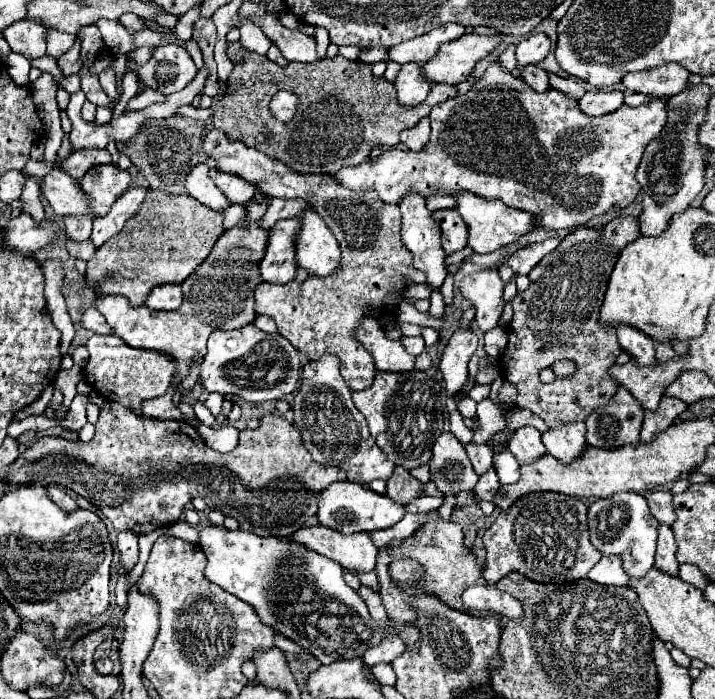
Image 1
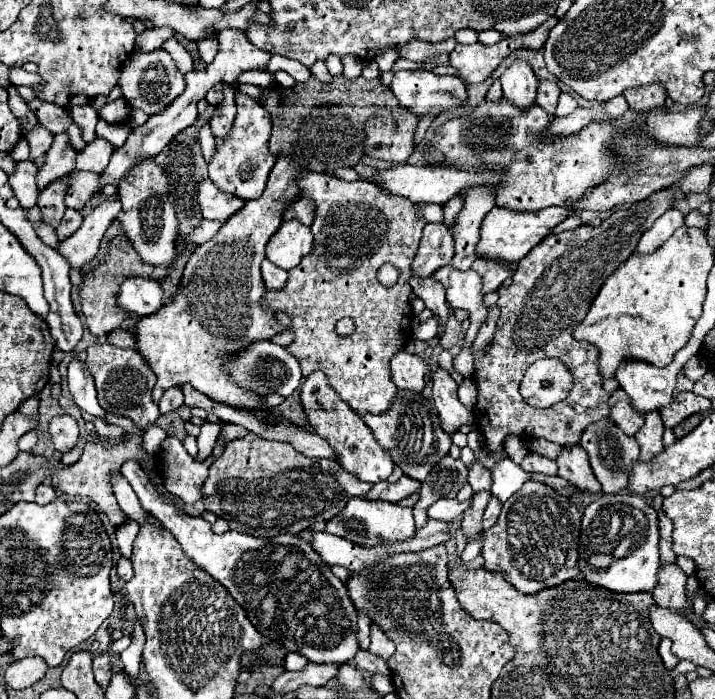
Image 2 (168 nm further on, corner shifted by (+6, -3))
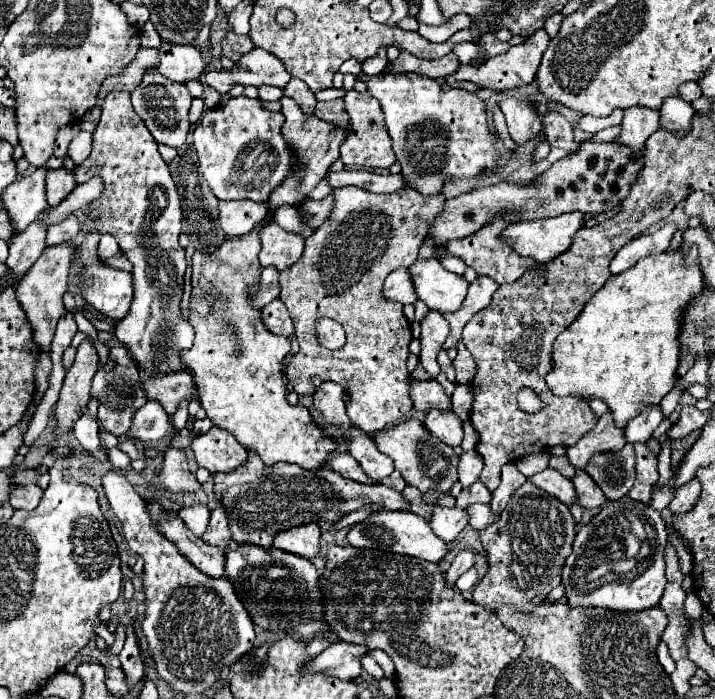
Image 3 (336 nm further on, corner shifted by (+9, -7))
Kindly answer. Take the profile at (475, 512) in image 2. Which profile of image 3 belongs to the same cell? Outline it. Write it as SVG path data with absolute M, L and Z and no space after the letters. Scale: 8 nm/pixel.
M462 549L462 551L456 555L456 559L452 561L452 565L450 565L450 569L446 571L446 575L444 575L448 587L454 587L454 581L456 581L464 571L468 571L472 565L474 565L474 553L472 553L470 549Z

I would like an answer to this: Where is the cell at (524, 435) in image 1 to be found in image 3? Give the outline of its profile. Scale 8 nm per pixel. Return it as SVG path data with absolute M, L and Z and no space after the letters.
M546 467L544 471L528 477L530 483L534 483L536 487L540 487L542 491L558 497L560 501L564 501L566 505L570 503L576 503L576 493L574 493L574 487L572 487L572 481L562 477L556 469L550 469Z

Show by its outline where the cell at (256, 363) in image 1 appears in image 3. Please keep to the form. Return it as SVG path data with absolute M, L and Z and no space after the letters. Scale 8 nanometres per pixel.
M148 401L142 409L134 415L134 427L128 433L130 437L136 437L140 441L158 441L168 431L168 413L164 413L164 407L158 401Z

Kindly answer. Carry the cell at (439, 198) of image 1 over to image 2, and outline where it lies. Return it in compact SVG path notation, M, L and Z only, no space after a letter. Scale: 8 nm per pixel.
M455 197L455 199L451 199L449 203L445 203L445 205L443 205L445 225L447 225L449 229L453 229L455 219L457 219L457 215L459 215L459 211L461 211L461 209L463 209L463 199L461 199L461 197Z

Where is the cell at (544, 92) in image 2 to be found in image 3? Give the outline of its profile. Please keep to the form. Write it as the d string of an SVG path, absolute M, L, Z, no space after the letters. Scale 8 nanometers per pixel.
M548 109L544 115L544 133L554 147L562 147L566 151L576 151L576 145L572 143L572 125L558 113Z

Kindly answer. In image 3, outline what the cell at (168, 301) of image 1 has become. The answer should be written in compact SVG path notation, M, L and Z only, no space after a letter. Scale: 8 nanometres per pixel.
M92 229L84 241L78 245L78 253L76 253L76 267L78 269L78 275L76 275L76 285L78 285L78 291L82 293L82 297L92 303L100 313L104 313L108 319L112 321L120 321L128 315L130 311L130 303L132 303L132 297L134 297L134 285L132 285L132 275L126 273L126 271L118 271L118 269L110 269L110 267L104 267L102 261L98 259L98 253L96 253L96 247L98 247L98 241L100 241L102 233L98 233L96 229Z

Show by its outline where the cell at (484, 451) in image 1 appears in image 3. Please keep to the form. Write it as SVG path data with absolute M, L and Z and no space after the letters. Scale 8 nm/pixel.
M478 479L474 485L462 489L462 493L456 497L456 507L466 509L470 503L490 503L490 491L486 489L486 485Z

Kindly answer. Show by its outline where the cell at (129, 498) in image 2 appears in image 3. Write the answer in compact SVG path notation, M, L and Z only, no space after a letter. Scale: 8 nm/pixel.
M90 401L90 415L84 415L76 421L74 425L74 435L80 441L80 445L90 451L100 463L108 463L108 455L100 449L100 439L98 439L98 427L96 427L96 401Z

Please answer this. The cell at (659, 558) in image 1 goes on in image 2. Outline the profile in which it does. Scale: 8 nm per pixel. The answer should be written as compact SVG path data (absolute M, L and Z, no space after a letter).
M663 563L659 569L659 585L653 589L653 597L657 605L687 615L691 609L687 597L687 575L677 565Z

